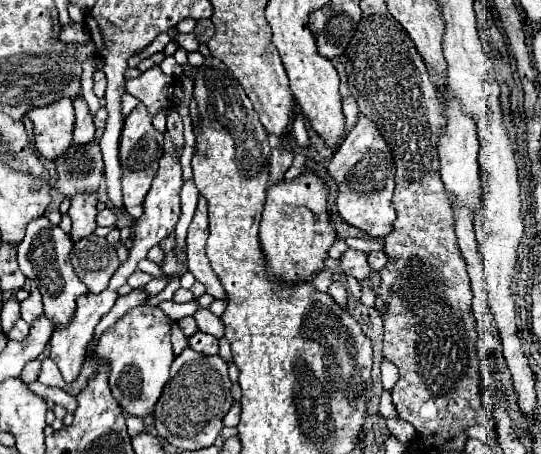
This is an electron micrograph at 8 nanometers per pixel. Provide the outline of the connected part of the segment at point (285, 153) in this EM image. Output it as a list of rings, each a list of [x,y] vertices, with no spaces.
[[[278,148],[272,150],[272,154],[270,154],[270,182],[268,182],[268,186],[284,180],[286,170],[292,166],[292,158],[294,158],[294,154],[292,154],[290,148],[288,150],[278,150]]]

